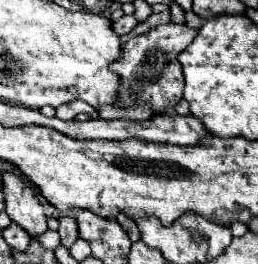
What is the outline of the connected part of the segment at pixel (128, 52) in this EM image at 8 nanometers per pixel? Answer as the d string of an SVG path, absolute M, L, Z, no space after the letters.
M162 24L150 28L146 34L128 40L122 46L122 56L112 62L114 74L120 76L118 100L114 106L118 108L134 108L150 104L154 114L164 114L168 106L176 106L184 92L184 76L182 66L178 62L178 54L196 38L196 30L186 24Z

